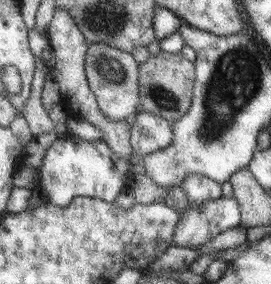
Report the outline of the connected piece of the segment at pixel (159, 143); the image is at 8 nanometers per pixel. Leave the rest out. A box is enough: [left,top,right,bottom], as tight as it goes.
[130,110,174,158]

